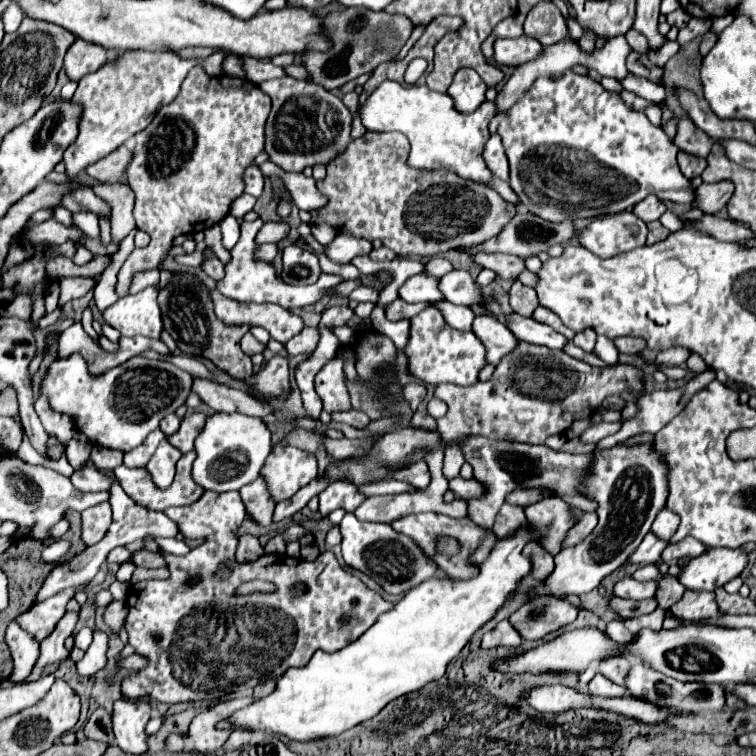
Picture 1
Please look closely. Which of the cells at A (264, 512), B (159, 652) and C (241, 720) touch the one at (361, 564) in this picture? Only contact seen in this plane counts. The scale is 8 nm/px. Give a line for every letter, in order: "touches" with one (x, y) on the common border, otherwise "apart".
A: apart
B: touches (353, 570)
C: touches (422, 583)

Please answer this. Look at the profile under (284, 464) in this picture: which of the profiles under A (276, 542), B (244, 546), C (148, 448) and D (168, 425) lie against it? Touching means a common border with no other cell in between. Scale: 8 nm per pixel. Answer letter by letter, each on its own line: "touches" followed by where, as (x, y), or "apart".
A: apart
B: apart
C: apart
D: apart

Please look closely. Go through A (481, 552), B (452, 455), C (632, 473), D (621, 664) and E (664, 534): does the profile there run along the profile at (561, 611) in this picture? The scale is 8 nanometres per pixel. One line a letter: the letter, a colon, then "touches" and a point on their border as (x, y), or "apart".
A: apart
B: apart
C: touches (547, 596)
D: apart
E: apart

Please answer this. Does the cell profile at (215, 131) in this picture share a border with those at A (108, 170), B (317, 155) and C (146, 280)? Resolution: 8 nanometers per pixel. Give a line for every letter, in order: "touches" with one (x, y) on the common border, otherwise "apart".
A: touches (129, 162)
B: touches (267, 116)
C: touches (138, 273)

